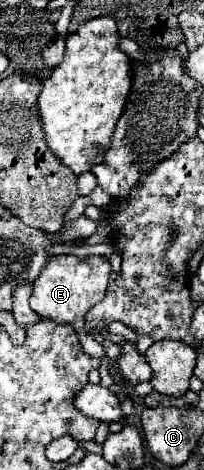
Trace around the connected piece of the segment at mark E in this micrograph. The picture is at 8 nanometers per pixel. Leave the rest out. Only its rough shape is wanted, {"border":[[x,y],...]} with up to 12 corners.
{"border":[[54,256],[32,284],[42,318],[86,334],[104,298],[106,256]]}

